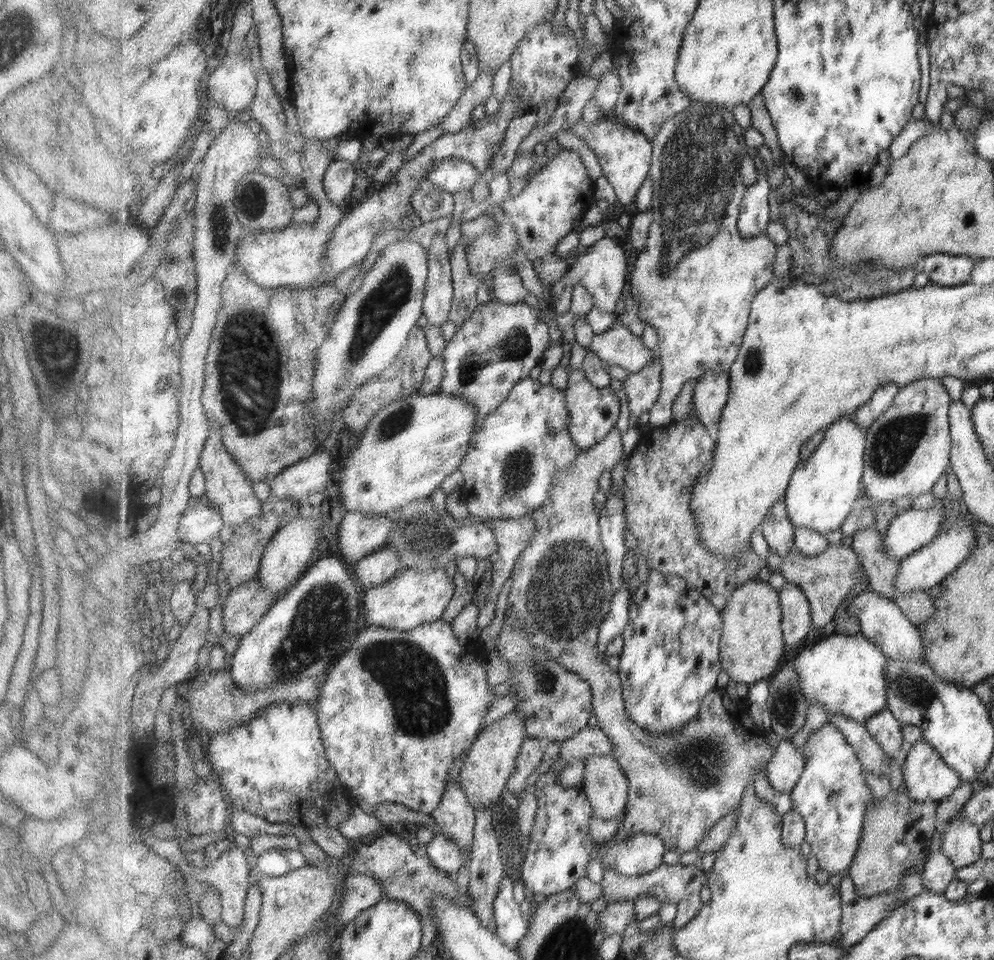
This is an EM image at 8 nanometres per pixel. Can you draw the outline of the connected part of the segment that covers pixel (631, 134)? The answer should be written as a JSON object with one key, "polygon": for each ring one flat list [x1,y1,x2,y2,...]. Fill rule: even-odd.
{"polygon":[[610,115,599,117,593,124,583,119,578,120,577,124,570,126,570,132,585,142,597,156,603,174,615,187,618,201,623,206,634,204,635,199,638,198,637,192,650,177,654,142,641,130,631,128]]}

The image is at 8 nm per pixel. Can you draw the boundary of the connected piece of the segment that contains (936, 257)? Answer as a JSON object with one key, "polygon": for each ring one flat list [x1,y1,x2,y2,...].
{"polygon":[[930,254,921,260,920,269,941,286,965,285,970,282,977,259,967,255]]}

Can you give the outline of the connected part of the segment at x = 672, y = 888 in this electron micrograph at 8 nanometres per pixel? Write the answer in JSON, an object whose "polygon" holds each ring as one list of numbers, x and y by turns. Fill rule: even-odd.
{"polygon":[[663,863,659,868,647,875,625,876,615,869,604,870,603,880,600,882,603,901,609,905,615,902,635,902,641,896,655,896,661,903,679,904,691,897,691,894,700,893,703,886,709,883,709,874,703,872,698,863,682,866,669,866]]}

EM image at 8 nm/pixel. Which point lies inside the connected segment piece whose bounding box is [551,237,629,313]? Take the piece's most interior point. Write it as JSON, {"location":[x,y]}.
{"location":[602,269]}

